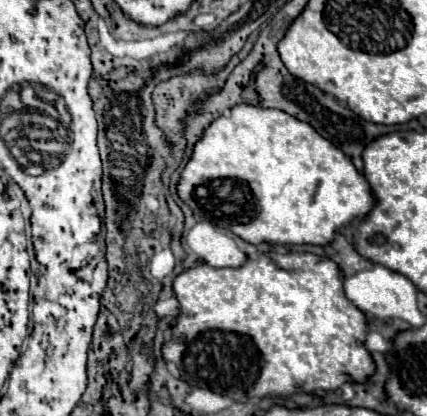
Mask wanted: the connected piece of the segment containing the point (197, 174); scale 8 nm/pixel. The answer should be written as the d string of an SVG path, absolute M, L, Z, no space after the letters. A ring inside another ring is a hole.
M252 104L232 106L230 116L218 116L202 132L188 164L180 172L176 192L180 200L192 208L196 218L226 228L250 244L276 242L322 246L332 240L338 228L354 222L354 218L362 218L374 204L370 186L366 186L366 180L342 150L322 138L310 124L282 110Z

